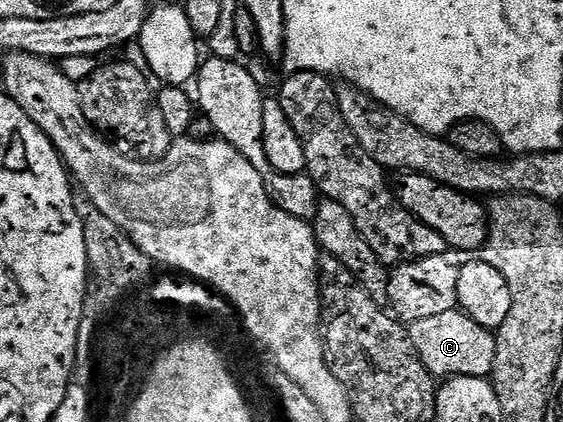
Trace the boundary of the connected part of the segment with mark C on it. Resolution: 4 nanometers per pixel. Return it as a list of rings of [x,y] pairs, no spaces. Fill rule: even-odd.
[[[458,309],[439,313],[436,317],[423,317],[423,321],[412,323],[408,332],[425,368],[434,377],[462,375],[484,379],[492,376],[497,357],[497,336],[464,311]]]

